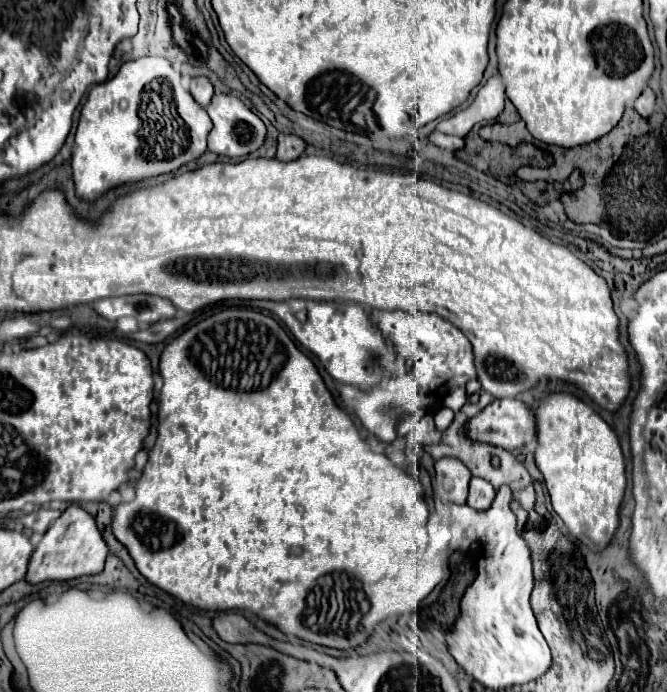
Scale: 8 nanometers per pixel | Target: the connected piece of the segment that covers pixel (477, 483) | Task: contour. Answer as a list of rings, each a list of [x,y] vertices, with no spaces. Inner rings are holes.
[[[472,478],[470,480],[470,496],[468,496],[466,504],[478,512],[486,512],[492,506],[494,496],[496,496],[496,490],[492,488],[492,484],[488,484],[482,478]]]

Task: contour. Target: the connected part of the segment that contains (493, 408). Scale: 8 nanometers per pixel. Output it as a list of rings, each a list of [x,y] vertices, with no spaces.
[[[514,398],[494,400],[490,406],[484,408],[484,412],[480,412],[476,418],[468,422],[468,436],[506,450],[516,450],[536,442],[536,414],[522,400],[514,400]]]

